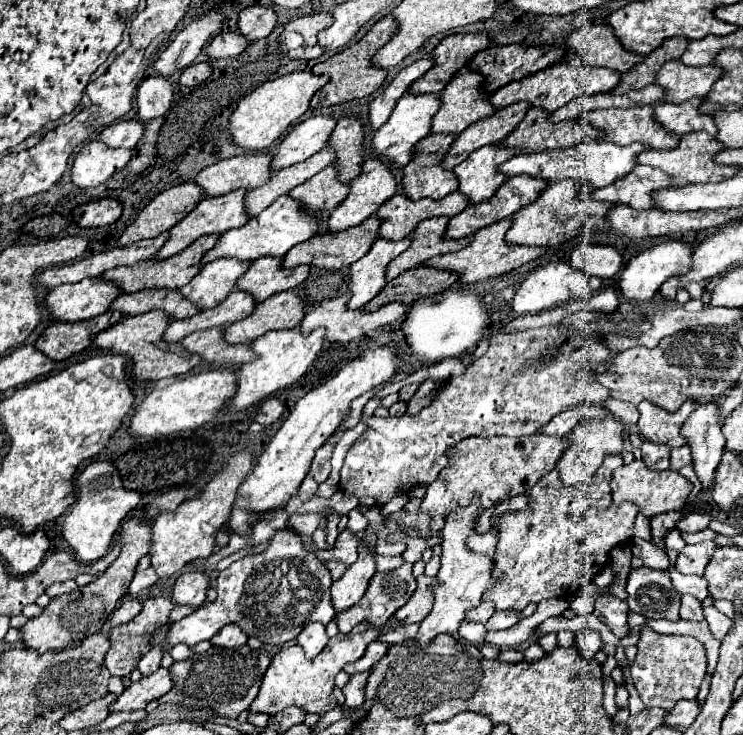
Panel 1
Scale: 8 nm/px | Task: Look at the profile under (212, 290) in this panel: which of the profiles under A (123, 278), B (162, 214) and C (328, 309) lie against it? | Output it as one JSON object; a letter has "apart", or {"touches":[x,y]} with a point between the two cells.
{"A":{"touches":[191,278]},"B":"apart","C":"apart"}

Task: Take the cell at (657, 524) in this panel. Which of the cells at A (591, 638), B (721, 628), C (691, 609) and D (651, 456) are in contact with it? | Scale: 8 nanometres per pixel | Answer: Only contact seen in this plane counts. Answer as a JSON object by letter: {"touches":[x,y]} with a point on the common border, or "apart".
{"A":"apart","B":"apart","C":"apart","D":"apart"}

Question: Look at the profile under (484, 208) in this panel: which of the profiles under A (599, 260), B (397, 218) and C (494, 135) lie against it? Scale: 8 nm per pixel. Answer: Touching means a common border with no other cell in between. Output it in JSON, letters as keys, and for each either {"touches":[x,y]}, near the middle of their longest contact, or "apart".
{"A":"apart","B":{"touches":[460,211]},"C":"apart"}

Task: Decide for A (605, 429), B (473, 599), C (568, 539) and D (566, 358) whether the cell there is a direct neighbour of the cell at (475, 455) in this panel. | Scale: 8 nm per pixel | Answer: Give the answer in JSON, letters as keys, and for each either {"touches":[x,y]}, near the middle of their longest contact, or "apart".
{"A":{"touches":[564,450]},"B":{"touches":[461,504]},"C":{"touches":[540,479]},"D":{"touches":[482,436]}}

